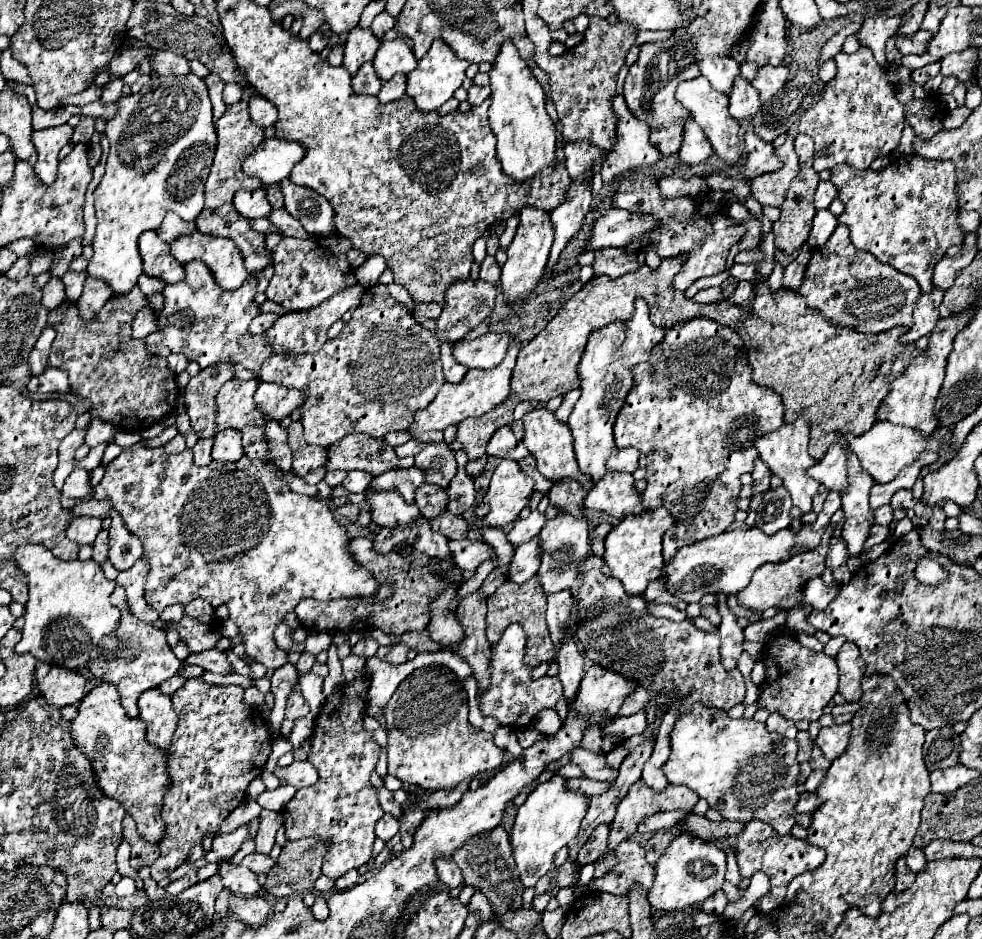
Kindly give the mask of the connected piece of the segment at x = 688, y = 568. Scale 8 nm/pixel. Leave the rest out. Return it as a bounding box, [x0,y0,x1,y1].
[662,526,822,604]

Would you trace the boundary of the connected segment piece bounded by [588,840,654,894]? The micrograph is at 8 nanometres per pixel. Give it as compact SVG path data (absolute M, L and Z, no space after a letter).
M626 840L616 848L618 864L604 874L602 878L592 878L588 882L590 890L598 892L610 892L610 894L628 894L632 882L644 886L646 890L654 882L654 868L644 858L644 848L634 842Z

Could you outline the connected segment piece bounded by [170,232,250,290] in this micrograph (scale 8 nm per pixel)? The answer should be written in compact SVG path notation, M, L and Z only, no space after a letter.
M196 232L172 242L170 250L180 264L202 260L214 272L216 282L224 290L236 290L250 276L244 268L244 256L240 248L230 238L206 236Z

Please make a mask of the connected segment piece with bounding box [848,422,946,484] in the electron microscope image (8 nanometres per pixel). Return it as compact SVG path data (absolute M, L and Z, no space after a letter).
M876 422L864 436L848 436L848 442L850 452L856 454L862 468L866 468L874 476L874 480L880 482L880 484L894 480L904 466L918 460L920 452L936 450L936 452L944 454L944 450L946 450L946 446L940 444L938 440L924 438L918 430L906 428L906 426L896 426L896 424L890 424L890 422Z

